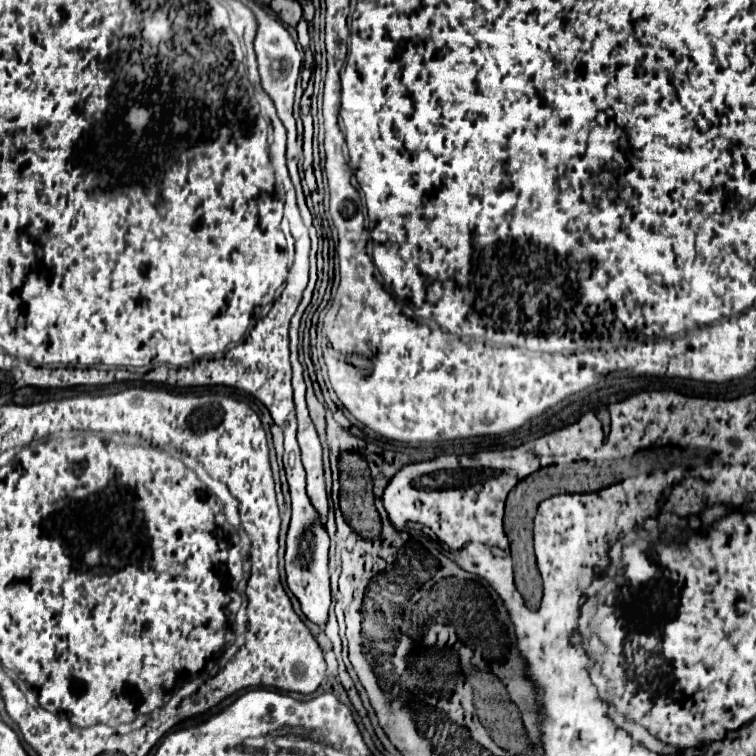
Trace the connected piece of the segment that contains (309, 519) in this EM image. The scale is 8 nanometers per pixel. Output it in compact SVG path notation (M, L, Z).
M284 452L284 470L292 496L292 522L286 536L286 582L292 594L298 598L304 616L318 624L326 626L328 606L330 606L330 574L328 574L328 546L330 538L320 522L316 520L316 510L308 504L306 496L306 478L300 462L300 452Z

